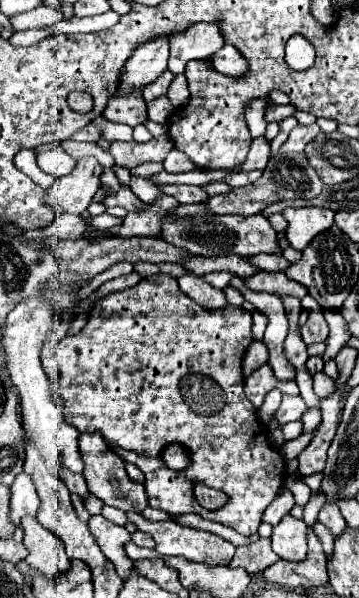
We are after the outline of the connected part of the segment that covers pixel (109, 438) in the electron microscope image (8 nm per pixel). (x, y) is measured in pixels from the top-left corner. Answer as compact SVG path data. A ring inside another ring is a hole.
M152 275L148 279L142 279L136 287L118 291L118 293L110 293L104 299L98 301L98 305L94 307L86 327L78 333L78 335L66 335L58 345L56 345L56 361L60 365L60 397L62 397L62 413L66 423L70 423L72 427L76 427L80 433L94 433L100 431L102 439L106 441L106 445L110 445L110 449L114 449L124 461L134 463L146 477L144 481L144 489L146 489L146 497L148 497L148 505L154 509L162 509L168 515L186 515L186 513L196 513L204 519L222 523L226 527L232 527L234 531L242 533L242 535L254 535L262 523L262 513L266 511L266 507L276 499L276 495L282 489L282 479L286 477L286 463L280 455L278 449L274 449L268 441L268 429L262 427L262 423L256 417L256 407L246 399L244 395L244 375L242 375L242 357L248 349L248 345L254 341L252 337L252 313L246 311L244 307L234 307L234 305L226 305L222 309L206 309L202 305L198 305L196 301L192 301L188 295L184 295L176 283L174 277L170 275ZM178 443L182 447L186 447L192 455L192 463L188 465L186 471L174 471L170 469L164 459L162 453L168 445ZM202 483L208 485L212 489L220 489L224 491L230 501L224 509L220 511L206 511L204 507L198 505L196 497L194 497L194 485Z

